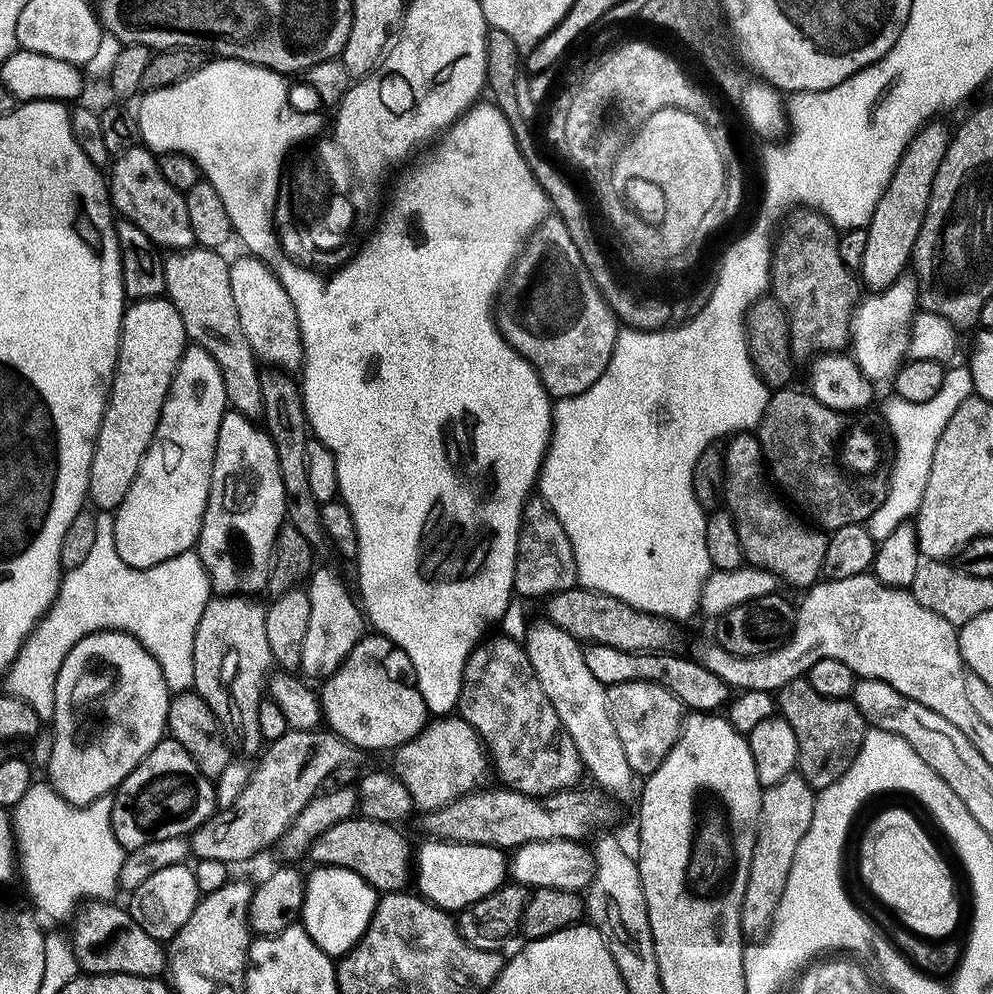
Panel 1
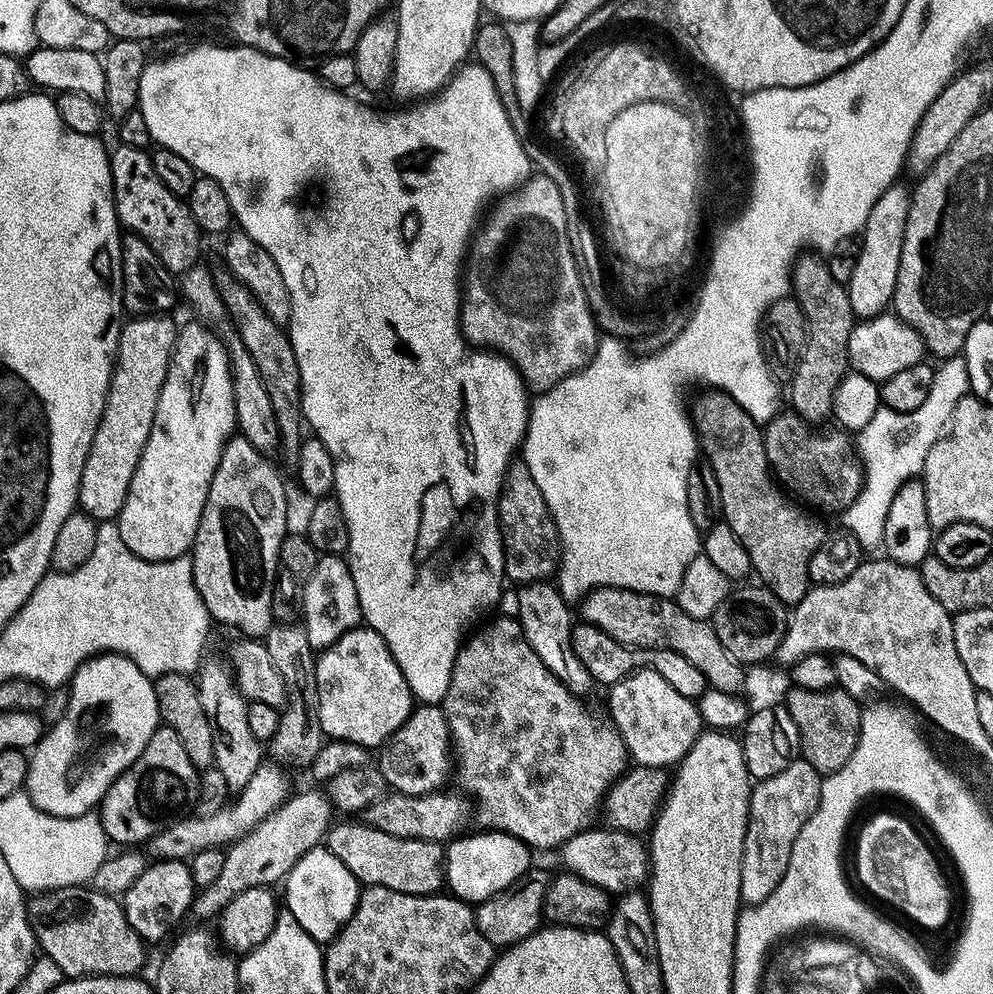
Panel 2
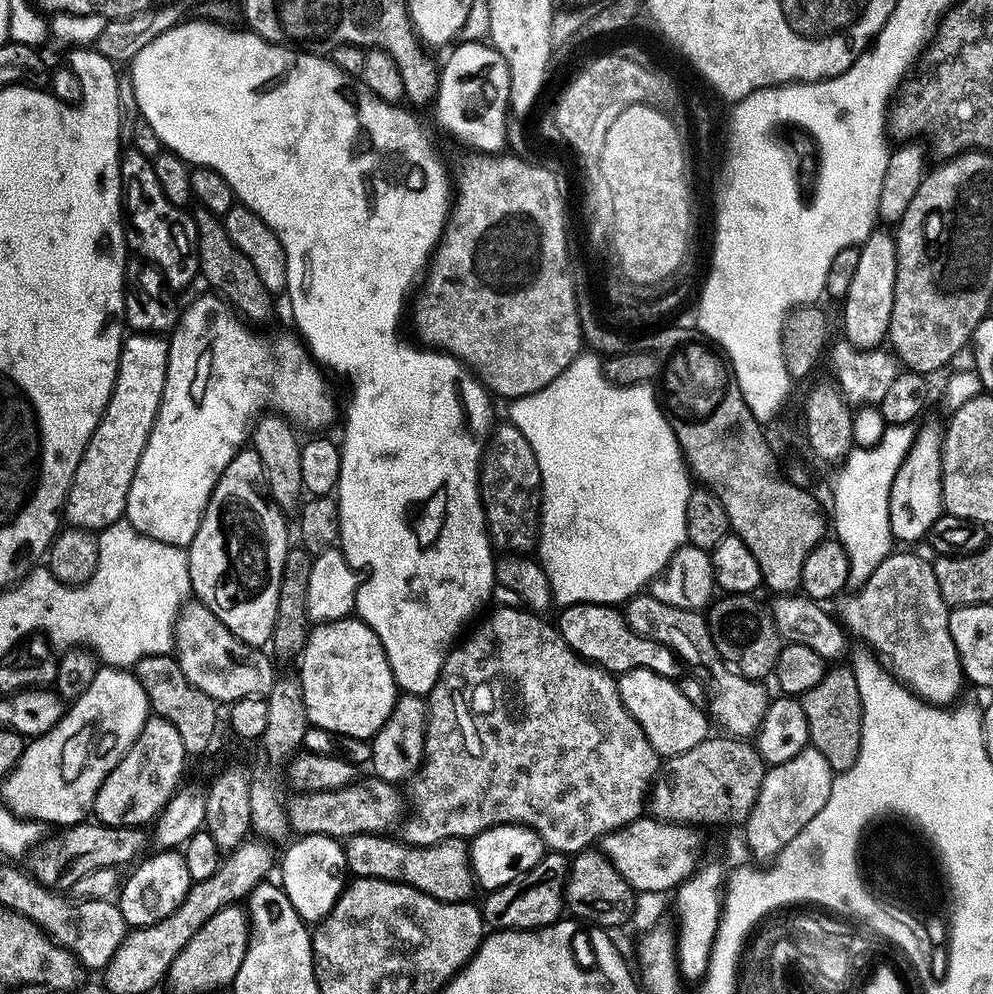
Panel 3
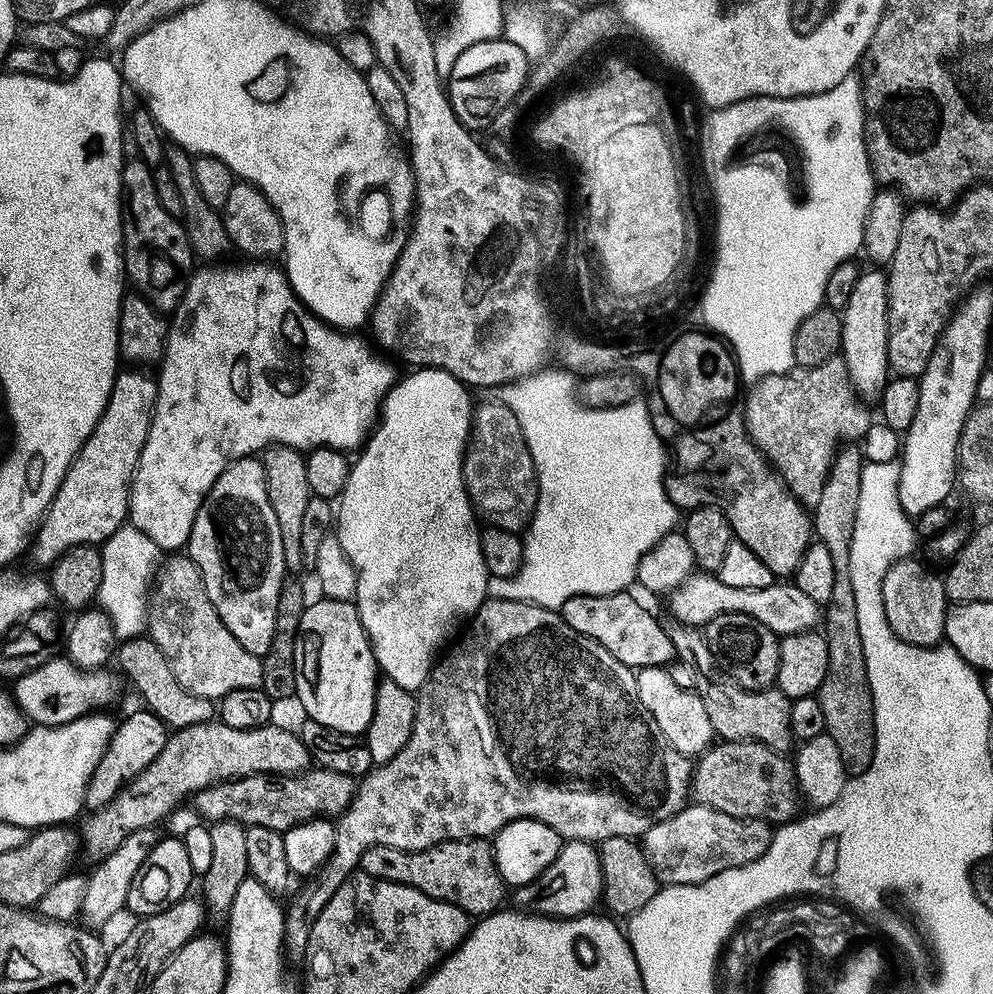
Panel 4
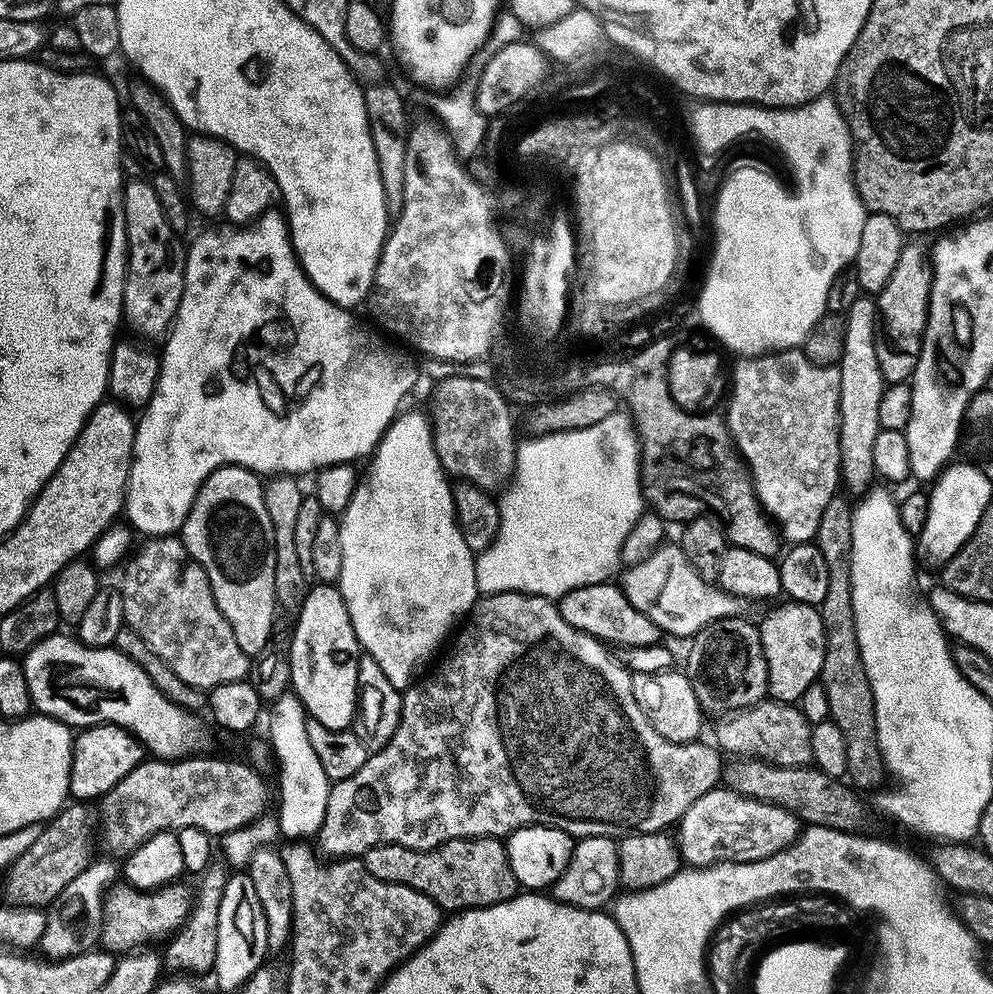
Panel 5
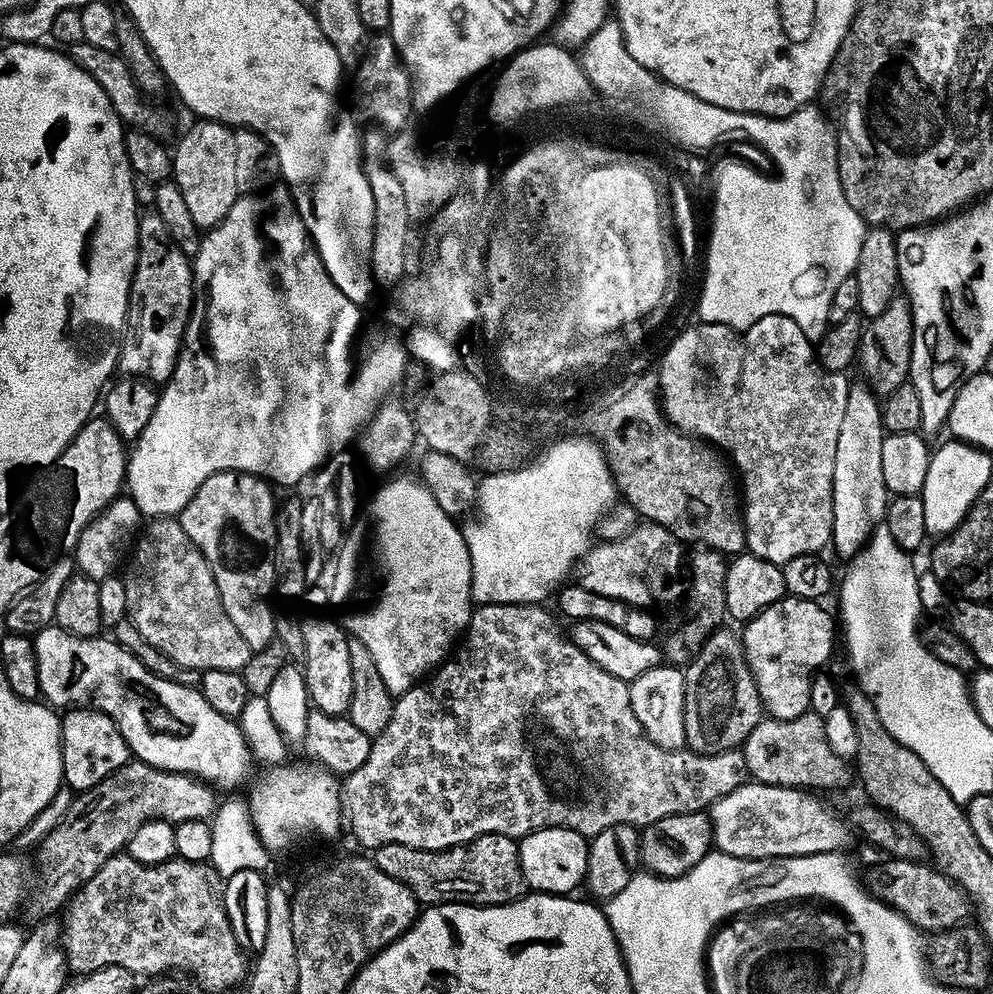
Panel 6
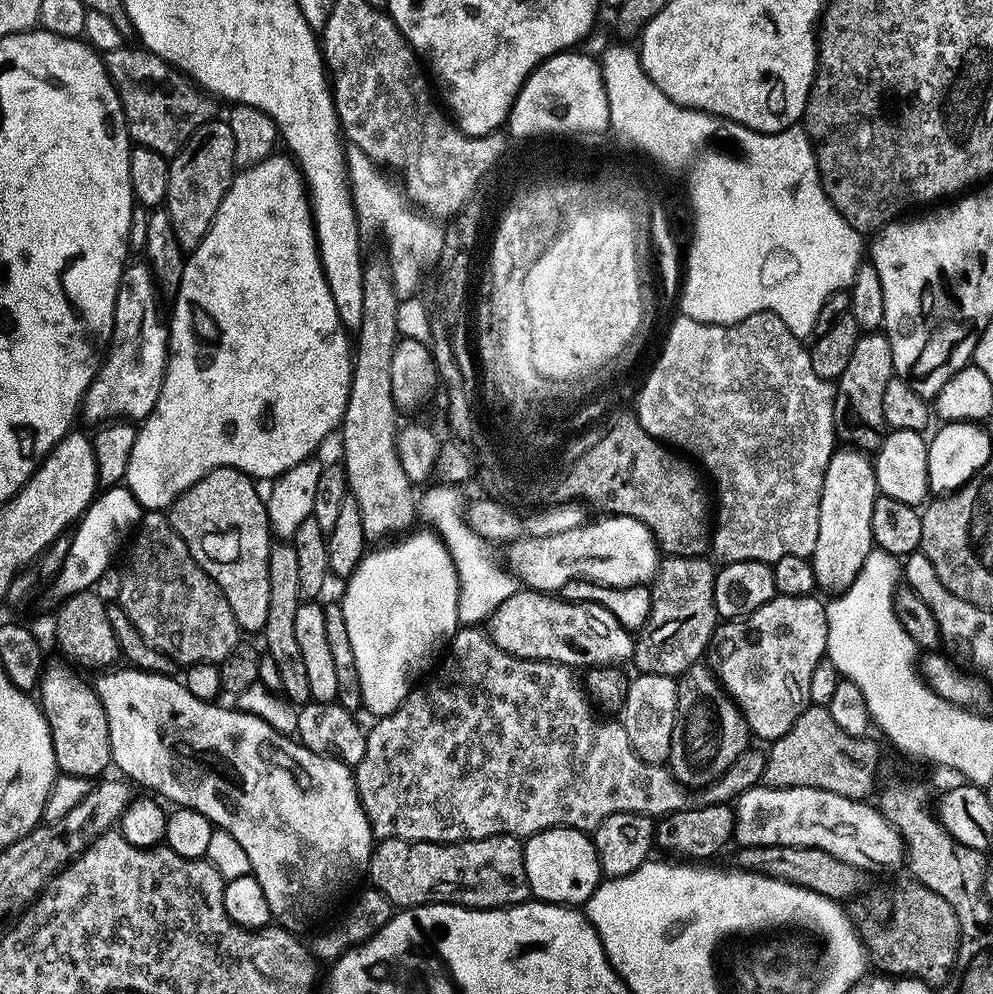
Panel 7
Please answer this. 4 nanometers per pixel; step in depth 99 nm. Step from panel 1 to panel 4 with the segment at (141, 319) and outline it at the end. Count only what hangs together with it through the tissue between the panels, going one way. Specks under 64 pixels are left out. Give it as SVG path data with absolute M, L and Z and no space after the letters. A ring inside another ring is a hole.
M117 371L104 413L66 470L52 504L34 533L30 556L32 552L40 564L55 564L65 552L79 544L103 545L129 519L132 477L146 446L152 409L156 406L157 381L144 373L147 371L128 371L132 372Z

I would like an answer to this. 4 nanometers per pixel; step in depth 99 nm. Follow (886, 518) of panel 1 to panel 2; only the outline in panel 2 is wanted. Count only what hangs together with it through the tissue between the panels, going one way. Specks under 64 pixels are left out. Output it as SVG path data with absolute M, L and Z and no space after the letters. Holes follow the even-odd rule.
M963 355L949 356L941 364L944 365L936 368L930 398L926 398L918 410L899 412L882 406L855 437L854 448L862 461L862 483L858 498L844 509L842 519L843 527L852 532L866 550L881 547L886 516L894 496L907 480L923 473L926 454L930 454L934 442L944 435L946 425L952 419L954 406L958 406L963 396L969 395L968 371Z

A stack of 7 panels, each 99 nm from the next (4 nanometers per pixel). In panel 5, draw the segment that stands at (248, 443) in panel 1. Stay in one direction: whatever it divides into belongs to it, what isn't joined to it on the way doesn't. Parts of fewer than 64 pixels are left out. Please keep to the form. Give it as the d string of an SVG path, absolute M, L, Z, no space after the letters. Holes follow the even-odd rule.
M225 464L204 480L178 536L208 575L214 602L233 627L238 646L254 658L272 637L276 620L276 543L266 514L264 485L249 468Z

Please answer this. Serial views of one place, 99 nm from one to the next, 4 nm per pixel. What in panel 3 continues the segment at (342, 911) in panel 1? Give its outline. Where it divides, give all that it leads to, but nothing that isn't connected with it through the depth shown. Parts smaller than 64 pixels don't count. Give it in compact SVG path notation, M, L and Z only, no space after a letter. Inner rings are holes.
M324 835L302 836L293 842L280 860L280 885L305 923L316 924L328 916L344 891L348 874L344 848L341 841Z

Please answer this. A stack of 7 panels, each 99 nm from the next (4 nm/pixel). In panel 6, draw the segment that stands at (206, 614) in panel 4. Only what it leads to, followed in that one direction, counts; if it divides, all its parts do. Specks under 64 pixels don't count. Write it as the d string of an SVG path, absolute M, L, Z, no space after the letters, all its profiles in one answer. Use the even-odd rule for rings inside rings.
M155 517L147 524L144 528L146 534L136 548L136 556L144 567L147 580L142 580L141 576L136 574L124 583L129 623L138 630L144 641L150 642L181 669L190 668L198 672L243 671L253 651L242 638L242 634L238 634L238 626L234 626L234 622L231 622L229 616L224 613L220 591L214 582L212 567L208 560L190 542L177 517Z

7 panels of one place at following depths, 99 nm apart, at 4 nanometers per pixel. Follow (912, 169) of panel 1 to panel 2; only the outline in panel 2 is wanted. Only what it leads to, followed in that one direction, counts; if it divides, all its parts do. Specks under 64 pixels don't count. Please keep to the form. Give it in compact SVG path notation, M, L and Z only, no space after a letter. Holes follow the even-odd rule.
M893 186L881 194L876 205L870 210L870 218L864 224L862 233L864 245L860 248L860 257L852 268L852 277L846 280L852 313L857 318L879 316L892 303L892 295L896 293L898 282L909 203L909 193L904 193L899 186Z

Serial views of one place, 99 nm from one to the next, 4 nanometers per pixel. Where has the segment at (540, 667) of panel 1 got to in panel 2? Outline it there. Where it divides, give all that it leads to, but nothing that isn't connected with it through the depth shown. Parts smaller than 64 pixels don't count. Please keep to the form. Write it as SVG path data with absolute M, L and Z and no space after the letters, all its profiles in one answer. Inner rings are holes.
M547 579L534 581L530 584L521 584L515 589L516 612L515 615L522 626L522 634L526 642L542 658L546 670L554 674L573 694L581 694L588 687L593 687L594 681L591 674L582 666L582 662L575 656L571 646L571 634L574 627L574 612L570 609L569 601L564 599L559 587ZM573 616L573 620L572 620Z

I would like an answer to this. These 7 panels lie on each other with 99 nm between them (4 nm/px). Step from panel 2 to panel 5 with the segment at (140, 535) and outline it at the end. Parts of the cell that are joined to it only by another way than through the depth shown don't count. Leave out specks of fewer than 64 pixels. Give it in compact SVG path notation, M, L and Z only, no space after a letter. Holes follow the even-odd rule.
M279 211L264 212L257 220L245 226L223 227L217 232L204 232L193 244L187 245L184 258L184 293L176 311L172 331L162 344L156 393L149 398L143 409L144 417L136 420L132 469L128 475L128 491L123 511L126 516L128 512L127 523L137 533L145 532L144 536L148 538L179 533L205 478L225 464L237 464L240 468L249 468L257 474L312 474L332 464L351 464L371 457L377 451L376 443L383 438L384 431L393 427L402 408L400 403L407 398L408 391L416 384L416 379L421 379L422 376L421 369L407 356L407 351L404 353L391 348L387 344L389 341L379 331L371 332L366 325L359 324L351 316L353 313L349 309L335 304L312 285L312 280L304 273L296 256L292 233L288 231L288 221Z

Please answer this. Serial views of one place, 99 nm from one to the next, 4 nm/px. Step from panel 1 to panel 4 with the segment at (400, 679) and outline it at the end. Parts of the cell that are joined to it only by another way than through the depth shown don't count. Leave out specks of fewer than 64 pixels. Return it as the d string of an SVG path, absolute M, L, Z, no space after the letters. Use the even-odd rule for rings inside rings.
M319 599L313 604L311 601L302 614L298 637L295 699L300 700L301 706L304 707L303 715L307 719L318 722L330 730L338 730L342 734L360 736L367 731L374 717L375 692L378 683L376 655L352 600Z

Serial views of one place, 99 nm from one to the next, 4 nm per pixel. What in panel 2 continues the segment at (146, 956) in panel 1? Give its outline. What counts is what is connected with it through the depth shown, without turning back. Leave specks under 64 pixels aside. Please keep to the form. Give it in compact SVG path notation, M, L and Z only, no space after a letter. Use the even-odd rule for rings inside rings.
M91 886L60 888L31 897L28 915L36 930L36 943L43 955L53 959L64 978L77 976L134 976L144 964L146 942L130 926L124 905L115 896L97 892Z

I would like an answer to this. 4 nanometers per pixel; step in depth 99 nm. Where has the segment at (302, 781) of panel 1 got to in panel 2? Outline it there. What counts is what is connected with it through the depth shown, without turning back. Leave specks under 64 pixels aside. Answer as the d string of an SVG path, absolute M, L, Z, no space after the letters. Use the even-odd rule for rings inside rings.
M261 762L258 770L254 770L254 778L246 782L246 786L235 793L233 802L228 802L209 816L195 814L185 815L168 824L158 834L154 834L146 841L146 852L153 861L157 860L183 860L191 861L194 854L204 848L219 848L231 846L241 840L254 826L258 826L275 808L280 807L290 795L288 789L288 776L285 769L276 762Z

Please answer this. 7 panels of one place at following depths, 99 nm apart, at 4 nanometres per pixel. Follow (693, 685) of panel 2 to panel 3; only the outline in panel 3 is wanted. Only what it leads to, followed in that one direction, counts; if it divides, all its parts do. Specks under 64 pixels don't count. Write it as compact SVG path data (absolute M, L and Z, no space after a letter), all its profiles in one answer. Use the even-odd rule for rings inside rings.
M576 603L565 605L556 621L557 632L581 657L589 663L599 665L613 674L629 672L631 669L652 669L668 679L677 679L684 670L680 658L672 649L656 640L638 636L623 613L613 605Z

